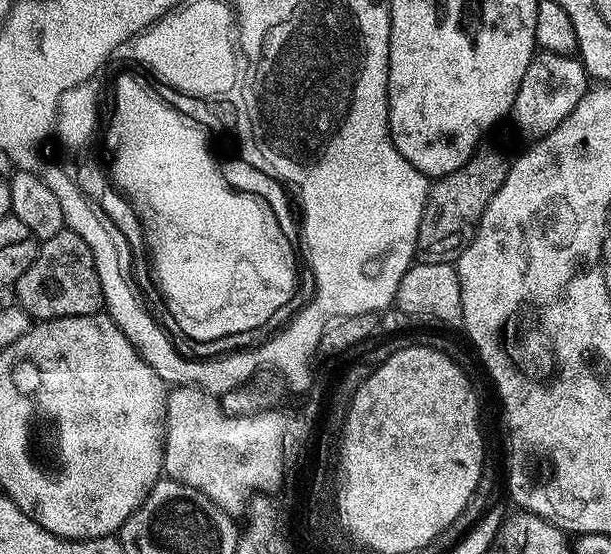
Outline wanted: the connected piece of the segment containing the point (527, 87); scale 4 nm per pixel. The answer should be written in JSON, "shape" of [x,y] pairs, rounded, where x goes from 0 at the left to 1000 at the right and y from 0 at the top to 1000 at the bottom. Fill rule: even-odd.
{"shape":[[[887,92],[874,99],[872,110],[863,119],[863,134],[856,134],[849,148],[836,204],[836,218],[861,245],[861,255],[884,253],[908,235],[908,227],[915,227],[915,220],[921,220],[921,213],[941,199],[941,191],[948,191],[961,164],[957,144],[961,132],[949,106]]]}

